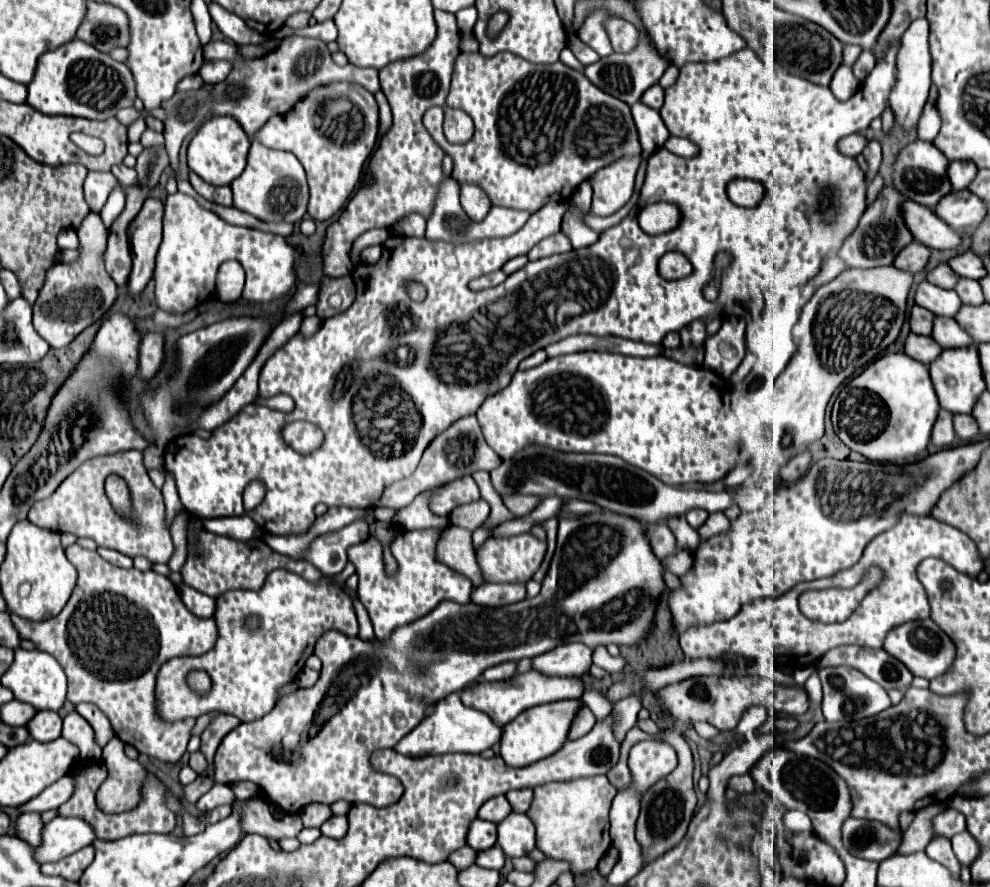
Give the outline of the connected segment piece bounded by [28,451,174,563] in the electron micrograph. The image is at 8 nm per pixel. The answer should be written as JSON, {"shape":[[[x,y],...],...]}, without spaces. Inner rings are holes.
{"shape":[[[122,451],[116,455],[102,455],[86,461],[84,465],[80,465],[80,469],[66,477],[50,497],[46,497],[44,501],[36,501],[28,515],[28,519],[38,527],[94,539],[100,547],[116,549],[132,559],[146,557],[150,563],[168,563],[174,553],[172,537],[164,525],[162,493],[150,481],[144,467],[144,455],[140,451]],[[110,473],[120,475],[130,489],[134,513],[128,519],[118,515],[106,497],[104,481]]]}

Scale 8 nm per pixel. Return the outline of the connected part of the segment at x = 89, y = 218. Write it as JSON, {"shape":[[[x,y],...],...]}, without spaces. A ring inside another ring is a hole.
{"shape":[[[88,213],[76,229],[80,245],[78,259],[70,263],[56,263],[48,269],[46,281],[34,303],[34,329],[54,349],[66,347],[90,323],[102,319],[118,295],[118,287],[104,269],[108,229],[98,213]]]}

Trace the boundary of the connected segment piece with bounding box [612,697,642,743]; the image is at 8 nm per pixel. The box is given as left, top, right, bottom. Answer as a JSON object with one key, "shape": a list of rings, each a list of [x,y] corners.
{"shape":[[[626,697],[626,699],[620,699],[618,703],[614,703],[612,713],[618,715],[618,723],[614,725],[614,733],[616,733],[614,737],[618,743],[622,743],[628,729],[632,729],[636,725],[636,715],[640,709],[642,709],[642,705],[640,705],[638,697]]]}

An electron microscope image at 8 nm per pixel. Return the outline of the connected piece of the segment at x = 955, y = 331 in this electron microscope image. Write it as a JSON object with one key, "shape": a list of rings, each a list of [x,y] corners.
{"shape":[[[934,317],[930,337],[944,349],[966,347],[972,343],[972,337],[968,337],[968,333],[964,333],[964,329],[960,329],[952,317]]]}

